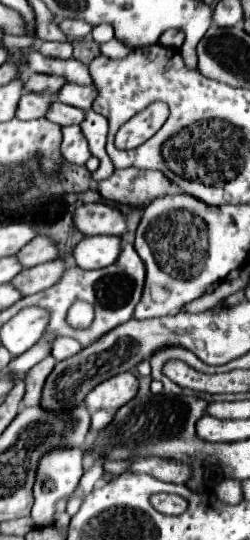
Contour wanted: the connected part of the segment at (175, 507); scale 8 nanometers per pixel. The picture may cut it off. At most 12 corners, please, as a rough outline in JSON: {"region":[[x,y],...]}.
{"region":[[152,495],[150,503],[164,515],[182,515],[188,501],[180,495]]}

